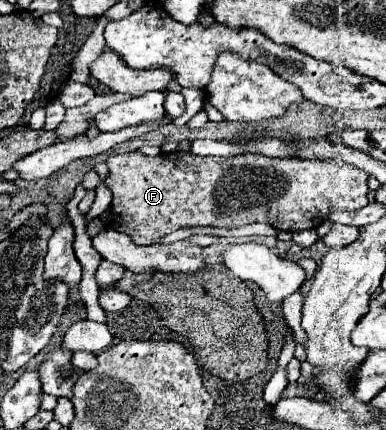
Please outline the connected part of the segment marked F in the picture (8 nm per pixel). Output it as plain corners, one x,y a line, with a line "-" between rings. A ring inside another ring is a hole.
126,152
108,158
106,164
108,176
104,184
112,190
114,196
112,220
108,226
128,234
136,244
152,244
182,226
238,228
252,222
268,222
276,230
298,232
306,228
318,228
334,210
358,210
368,204
368,172
340,160
322,162
300,158
268,158
262,154
216,158
196,156
192,152
146,156
142,152

